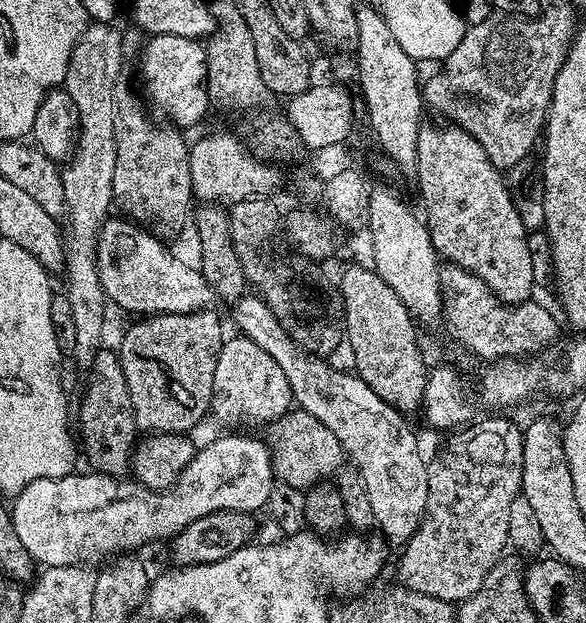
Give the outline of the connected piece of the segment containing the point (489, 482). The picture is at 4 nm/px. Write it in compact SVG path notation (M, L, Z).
M485 419L476 423L462 426L456 433L450 434L441 452L428 460L425 514L417 532L404 545L400 552L401 560L397 563L396 582L400 586L454 605L471 598L475 589L483 585L483 577L487 577L487 573L491 573L493 566L506 554L511 501L521 494L522 428L517 428L509 419Z

